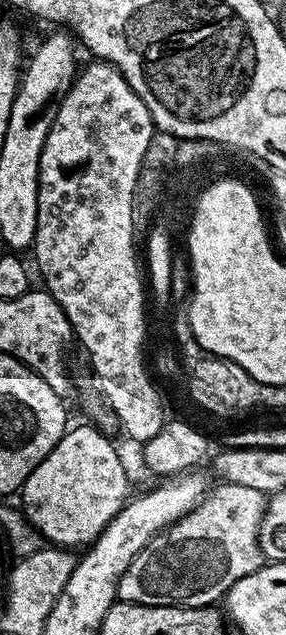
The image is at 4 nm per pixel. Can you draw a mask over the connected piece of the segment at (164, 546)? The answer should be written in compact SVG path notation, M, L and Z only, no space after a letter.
M219 483L212 488L198 505L174 521L167 529L162 529L138 555L119 578L120 601L132 601L138 605L183 605L187 609L201 609L222 602L227 592L242 577L263 568L265 558L259 546L259 528L263 512L267 509L268 498L253 487L241 487Z

